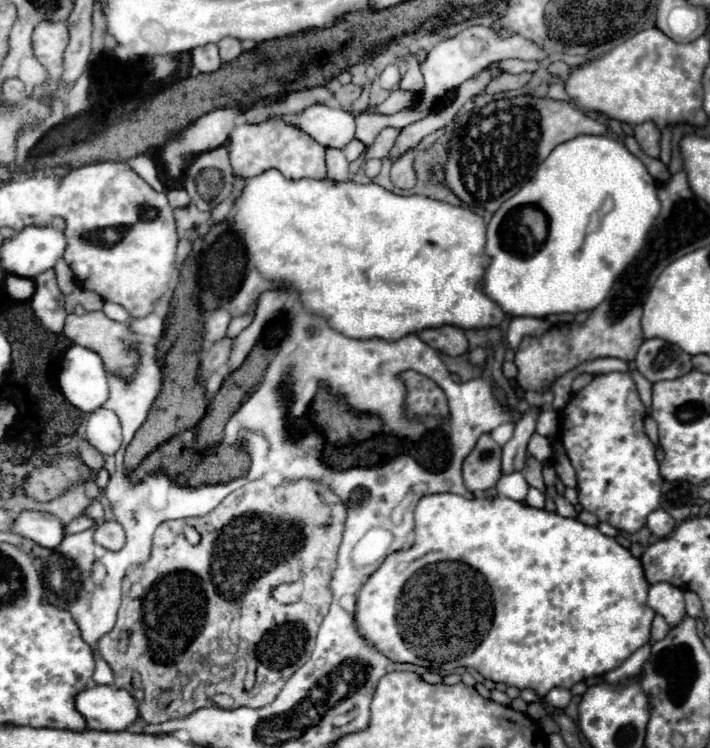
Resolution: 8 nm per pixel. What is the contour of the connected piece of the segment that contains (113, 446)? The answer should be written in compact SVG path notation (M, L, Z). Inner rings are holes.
M96 408L94 412L86 414L86 436L100 454L114 454L122 440L120 420L116 420L112 410Z

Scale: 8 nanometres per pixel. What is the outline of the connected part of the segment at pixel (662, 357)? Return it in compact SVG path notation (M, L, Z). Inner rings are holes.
M660 338L644 340L636 354L636 368L648 382L674 380L692 370L692 356L686 354L676 344L670 344Z

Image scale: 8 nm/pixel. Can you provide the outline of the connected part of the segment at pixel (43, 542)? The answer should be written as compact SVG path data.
M24 510L16 514L10 530L44 548L56 548L64 538L64 524L48 512Z

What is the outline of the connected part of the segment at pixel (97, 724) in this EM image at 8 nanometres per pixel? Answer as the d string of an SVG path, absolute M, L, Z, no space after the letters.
M116 686L86 688L76 696L76 708L86 718L88 728L106 732L122 732L140 716L136 698Z

